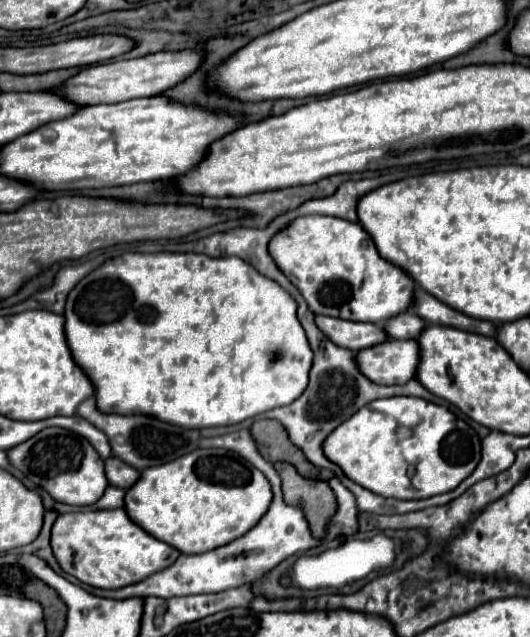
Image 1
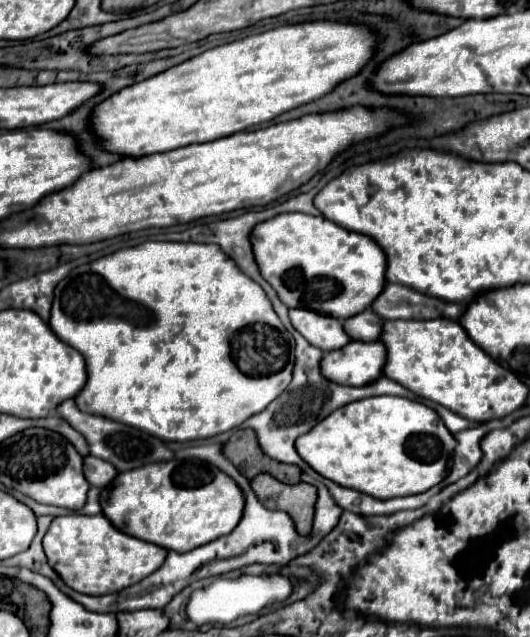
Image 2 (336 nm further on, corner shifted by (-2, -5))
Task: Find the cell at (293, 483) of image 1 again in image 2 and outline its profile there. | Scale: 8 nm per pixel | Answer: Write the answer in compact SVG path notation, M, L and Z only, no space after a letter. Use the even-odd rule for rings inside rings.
M259 474L251 480L251 488L257 494L259 502L271 510L287 512L293 522L295 530L301 536L311 532L315 502L317 502L317 488L311 484L283 484L269 474Z

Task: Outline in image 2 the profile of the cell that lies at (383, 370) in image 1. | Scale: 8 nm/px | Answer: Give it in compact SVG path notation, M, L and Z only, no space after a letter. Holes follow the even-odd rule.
M351 340L341 350L323 354L321 374L329 382L347 386L365 386L383 374L385 346L381 342Z

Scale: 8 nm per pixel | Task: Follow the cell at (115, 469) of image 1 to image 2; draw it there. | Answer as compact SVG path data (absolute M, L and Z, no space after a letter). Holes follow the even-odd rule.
M89 454L83 458L83 474L89 484L103 488L115 478L117 470L109 462L103 462L101 458L95 458Z

